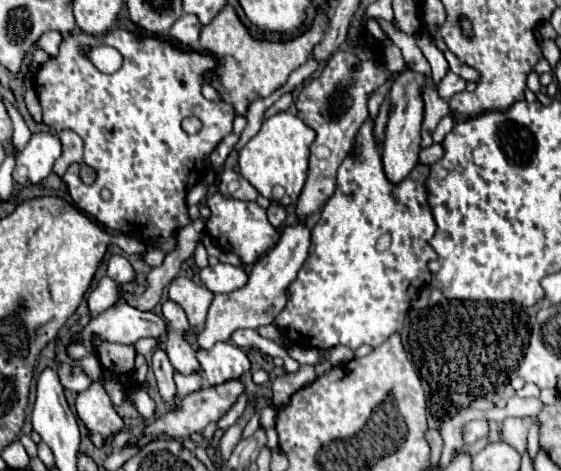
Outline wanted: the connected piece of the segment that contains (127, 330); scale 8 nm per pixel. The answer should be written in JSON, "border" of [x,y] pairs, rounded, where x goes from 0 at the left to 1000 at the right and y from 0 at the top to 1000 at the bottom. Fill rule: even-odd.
{"border":[[[210,645],[210,650],[200,650],[193,654],[189,662],[175,667],[171,675],[164,675],[135,713],[132,722],[118,735],[118,752],[132,764],[143,764],[157,752],[171,752],[171,735],[168,735],[168,718],[178,718],[185,726],[210,726],[210,730],[239,730],[242,722],[250,718],[260,718],[260,713],[271,713],[271,718],[282,718],[285,709],[296,705],[296,684],[289,671],[278,671],[275,662],[253,662],[253,658],[242,658],[228,645]]]}

